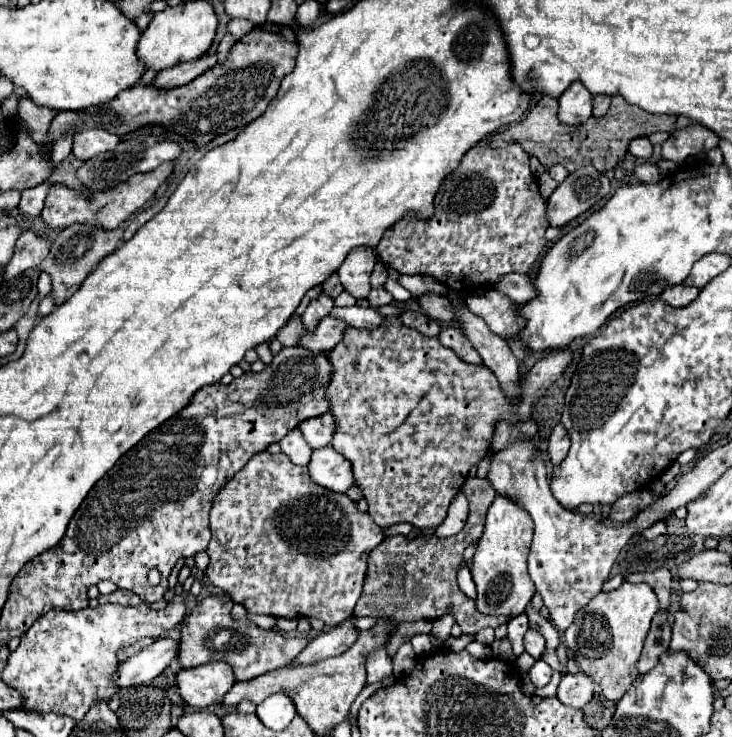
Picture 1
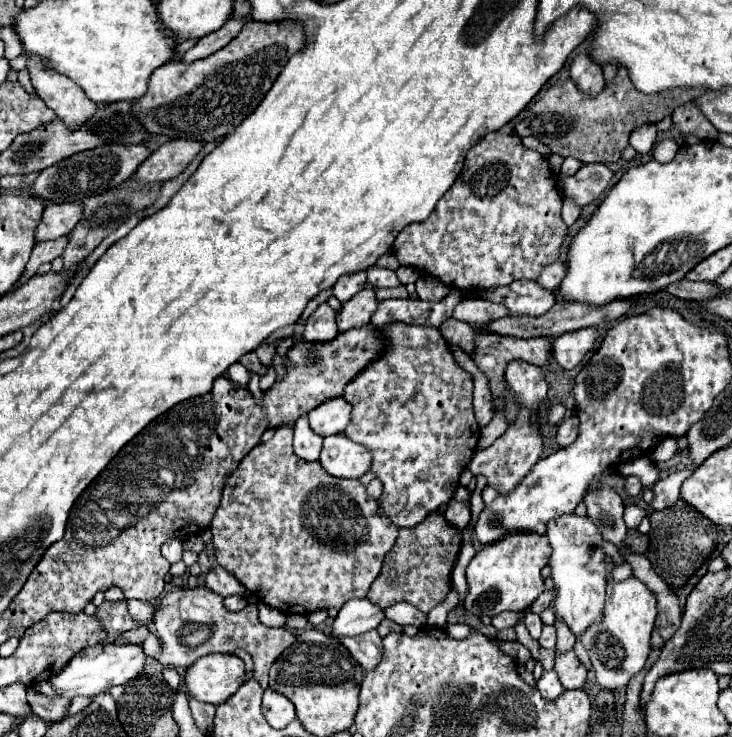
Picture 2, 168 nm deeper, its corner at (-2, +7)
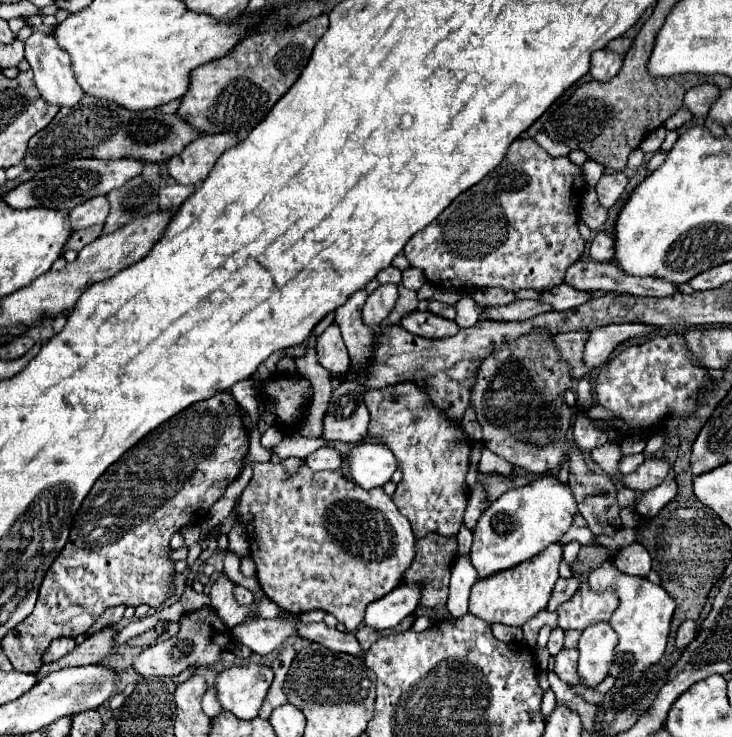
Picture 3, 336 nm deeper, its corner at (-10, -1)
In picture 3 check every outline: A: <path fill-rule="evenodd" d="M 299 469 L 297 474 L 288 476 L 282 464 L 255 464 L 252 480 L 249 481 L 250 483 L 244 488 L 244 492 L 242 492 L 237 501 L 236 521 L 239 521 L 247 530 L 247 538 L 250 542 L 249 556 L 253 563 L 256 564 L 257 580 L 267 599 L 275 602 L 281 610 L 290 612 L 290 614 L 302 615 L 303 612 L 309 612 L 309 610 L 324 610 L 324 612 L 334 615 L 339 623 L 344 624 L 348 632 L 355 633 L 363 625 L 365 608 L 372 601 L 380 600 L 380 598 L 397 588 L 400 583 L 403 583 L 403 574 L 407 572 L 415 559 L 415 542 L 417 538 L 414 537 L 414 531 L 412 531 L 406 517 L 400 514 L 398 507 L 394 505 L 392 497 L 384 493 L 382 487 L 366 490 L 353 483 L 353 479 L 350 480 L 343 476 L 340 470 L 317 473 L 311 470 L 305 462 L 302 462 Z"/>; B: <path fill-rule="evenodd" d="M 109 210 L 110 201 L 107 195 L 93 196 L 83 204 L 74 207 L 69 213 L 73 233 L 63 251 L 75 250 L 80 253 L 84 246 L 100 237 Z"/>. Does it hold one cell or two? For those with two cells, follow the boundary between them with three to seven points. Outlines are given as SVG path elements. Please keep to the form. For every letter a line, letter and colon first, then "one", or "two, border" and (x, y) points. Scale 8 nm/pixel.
A: one
B: two, border (103, 223), (93, 223), (73, 231)

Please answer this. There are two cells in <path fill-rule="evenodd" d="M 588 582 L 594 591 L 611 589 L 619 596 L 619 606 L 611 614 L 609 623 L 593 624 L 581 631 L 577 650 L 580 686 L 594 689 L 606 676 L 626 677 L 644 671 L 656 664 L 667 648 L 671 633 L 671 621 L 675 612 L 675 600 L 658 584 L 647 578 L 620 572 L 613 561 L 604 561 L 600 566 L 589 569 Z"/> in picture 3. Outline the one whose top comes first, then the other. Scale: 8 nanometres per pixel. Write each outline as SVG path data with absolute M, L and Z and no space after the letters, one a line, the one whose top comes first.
M604 561L600 566L589 569L588 582L594 591L611 589L619 596L619 606L611 614L610 627L618 635L615 660L609 668L609 676L617 679L631 673L644 671L656 664L667 648L671 633L671 621L675 612L675 600L658 584L647 578L631 576L620 572L613 561Z
M609 623L593 624L581 631L577 647L580 686L594 689L609 676L609 668L615 660L617 645L618 635Z

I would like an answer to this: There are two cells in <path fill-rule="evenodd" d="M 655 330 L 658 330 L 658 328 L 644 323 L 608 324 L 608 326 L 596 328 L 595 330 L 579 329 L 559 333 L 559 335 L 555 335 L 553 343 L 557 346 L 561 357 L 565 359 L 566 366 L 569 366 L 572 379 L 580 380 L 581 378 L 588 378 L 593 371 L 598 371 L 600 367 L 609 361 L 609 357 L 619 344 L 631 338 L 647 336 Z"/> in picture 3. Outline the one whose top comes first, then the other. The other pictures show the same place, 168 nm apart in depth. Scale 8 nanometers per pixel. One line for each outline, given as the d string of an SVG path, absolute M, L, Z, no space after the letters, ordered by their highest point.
M644 323L608 324L591 330L585 344L584 362L593 371L598 371L614 352L619 344L631 338L644 337L658 330Z
M579 329L555 335L553 343L557 346L566 366L570 368L572 379L588 378L593 370L584 362L585 344L591 330Z

